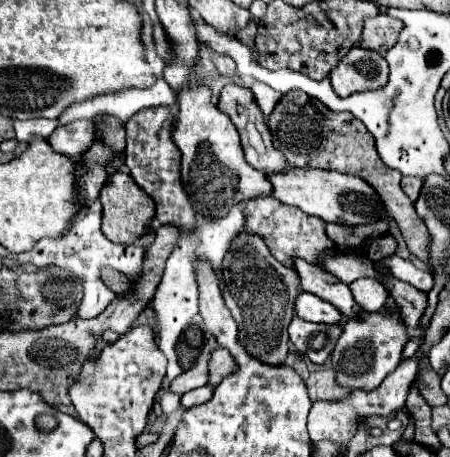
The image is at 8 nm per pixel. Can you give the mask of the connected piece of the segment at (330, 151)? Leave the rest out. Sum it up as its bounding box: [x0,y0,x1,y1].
[269,90,429,262]

